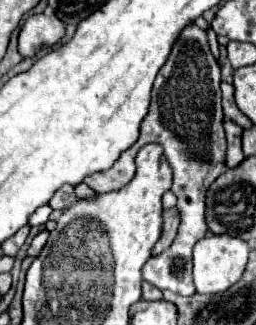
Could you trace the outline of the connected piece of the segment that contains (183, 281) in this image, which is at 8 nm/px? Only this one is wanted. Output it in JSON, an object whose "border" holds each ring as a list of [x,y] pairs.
{"border":[[[190,22],[174,42],[166,64],[156,76],[150,110],[142,120],[138,142],[130,146],[130,150],[124,150],[112,168],[94,172],[84,178],[84,182],[98,194],[120,190],[134,176],[136,152],[150,142],[162,144],[164,156],[174,174],[172,192],[178,198],[176,210],[180,214],[180,228],[172,246],[162,254],[152,256],[142,268],[144,280],[160,290],[172,290],[182,296],[192,296],[196,292],[192,282],[192,248],[208,232],[204,220],[204,212],[206,212],[204,198],[210,184],[226,170],[226,162],[224,162],[226,136],[222,122],[224,116],[222,116],[222,94],[220,94],[220,66],[210,52],[206,30]]]}

